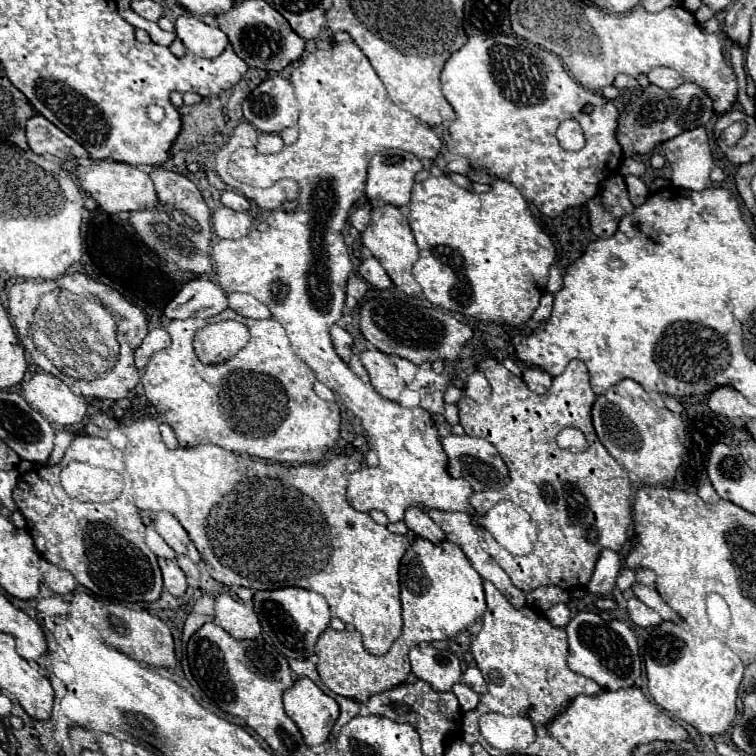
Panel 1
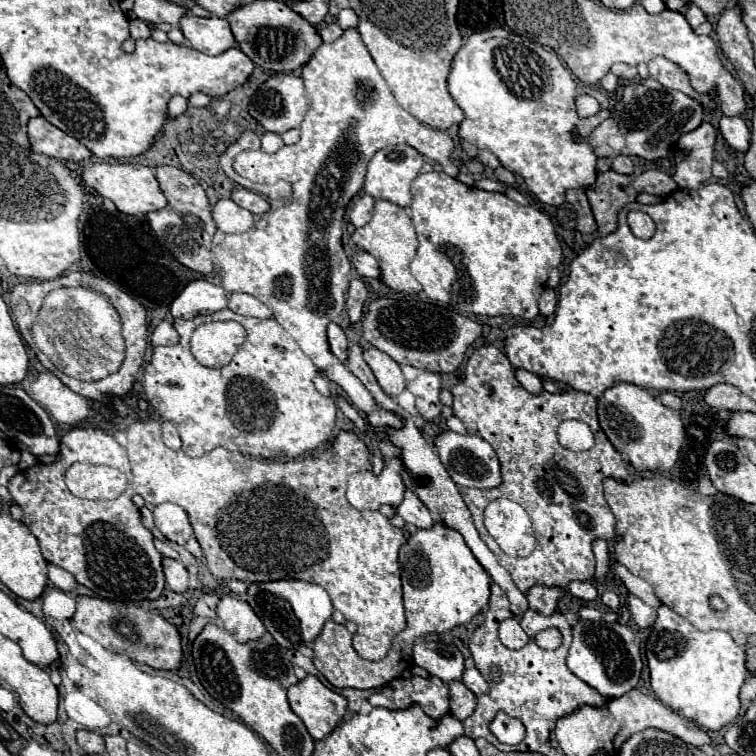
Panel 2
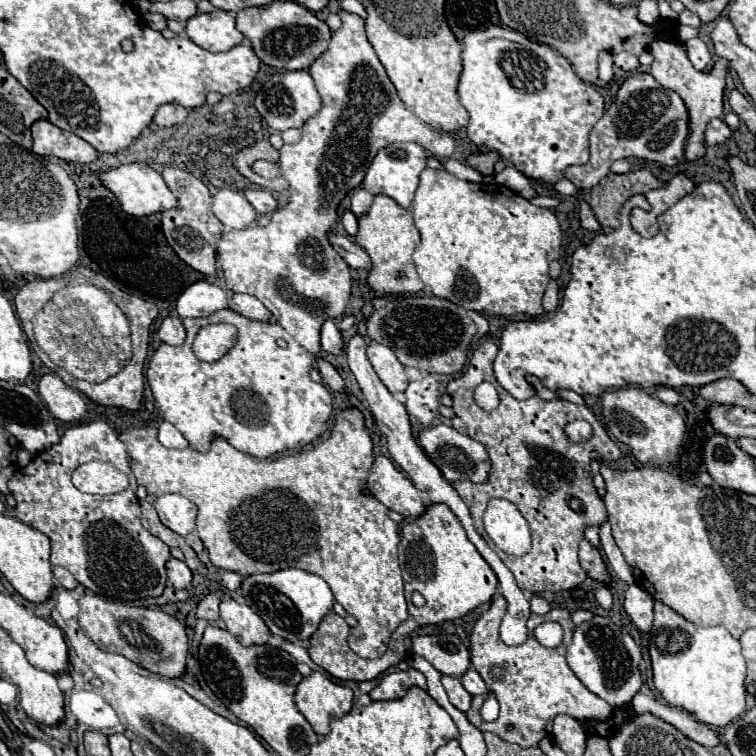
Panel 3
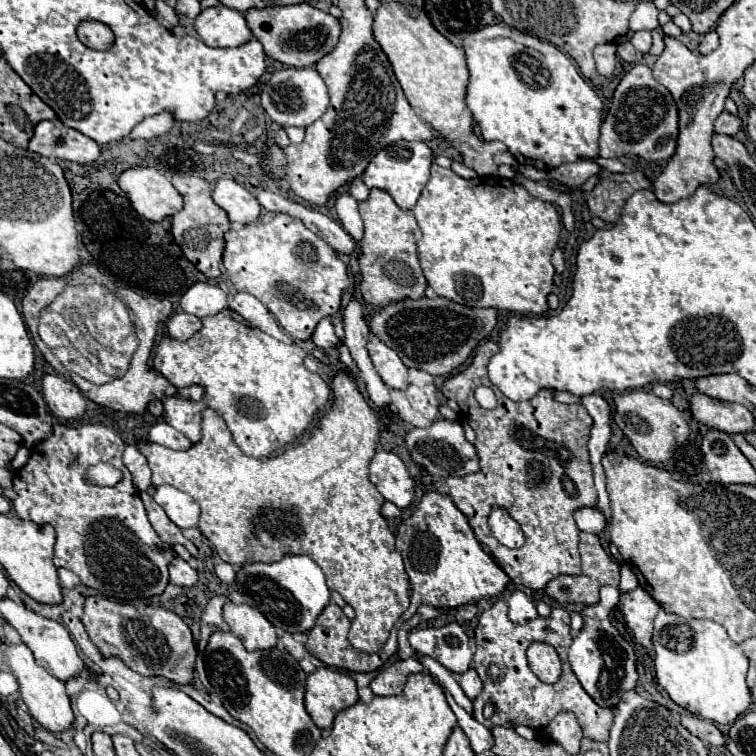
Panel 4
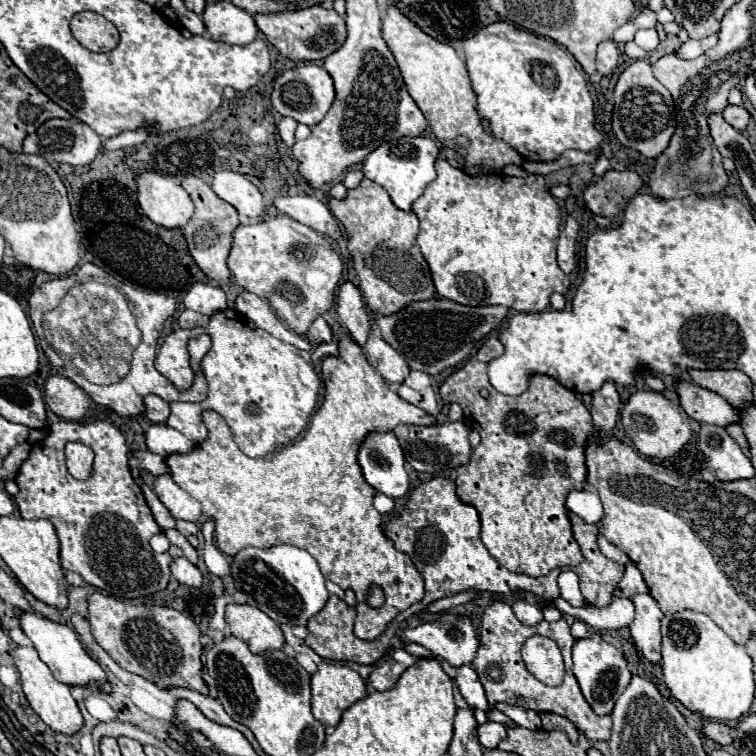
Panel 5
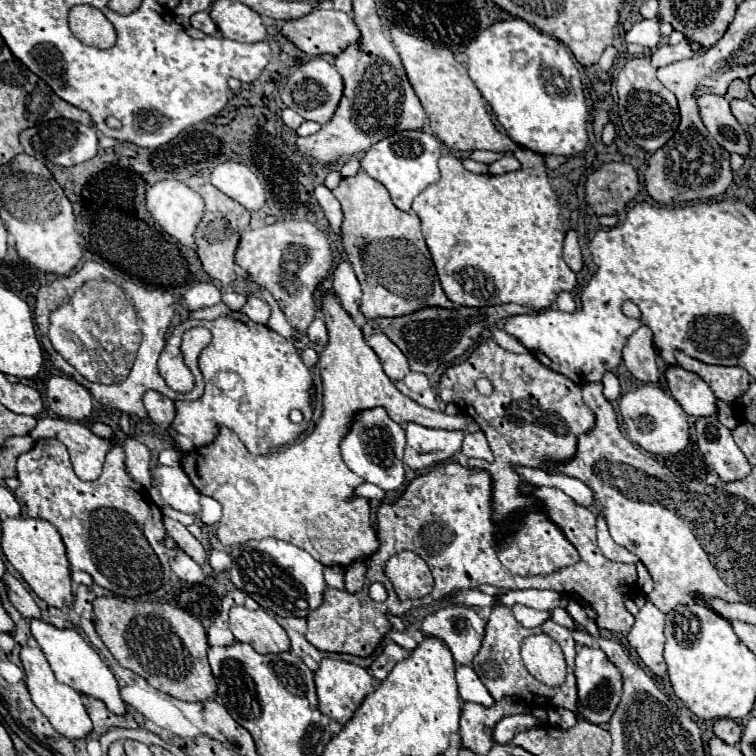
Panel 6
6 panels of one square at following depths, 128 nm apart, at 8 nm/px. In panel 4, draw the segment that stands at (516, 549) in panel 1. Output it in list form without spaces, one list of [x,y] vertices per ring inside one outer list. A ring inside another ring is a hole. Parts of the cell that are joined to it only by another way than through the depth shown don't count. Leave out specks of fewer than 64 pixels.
[[[492,508],[490,516],[488,516],[488,524],[500,544],[504,544],[508,548],[518,548],[524,544],[524,534],[522,534],[518,522],[514,522],[504,508]]]

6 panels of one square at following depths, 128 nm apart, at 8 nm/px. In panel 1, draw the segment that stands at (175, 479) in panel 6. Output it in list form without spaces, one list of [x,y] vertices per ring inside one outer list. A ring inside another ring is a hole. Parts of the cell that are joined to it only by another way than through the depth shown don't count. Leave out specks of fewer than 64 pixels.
[[[160,512],[154,518],[154,526],[156,526],[156,532],[168,542],[168,546],[174,548],[176,554],[186,554],[186,544],[190,542],[190,536],[176,520],[176,516],[172,516],[170,512]]]

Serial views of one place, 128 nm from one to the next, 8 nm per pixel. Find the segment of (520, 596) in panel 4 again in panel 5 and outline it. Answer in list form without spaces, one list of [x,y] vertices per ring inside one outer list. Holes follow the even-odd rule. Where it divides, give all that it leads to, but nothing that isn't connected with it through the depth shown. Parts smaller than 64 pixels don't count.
[[[518,600],[514,606],[514,614],[516,614],[516,618],[522,622],[522,624],[528,624],[528,626],[536,626],[538,622],[542,622],[544,620],[544,616],[542,616],[542,610],[538,608],[538,606],[534,606],[534,604],[528,604],[528,602],[524,602],[524,600]]]

